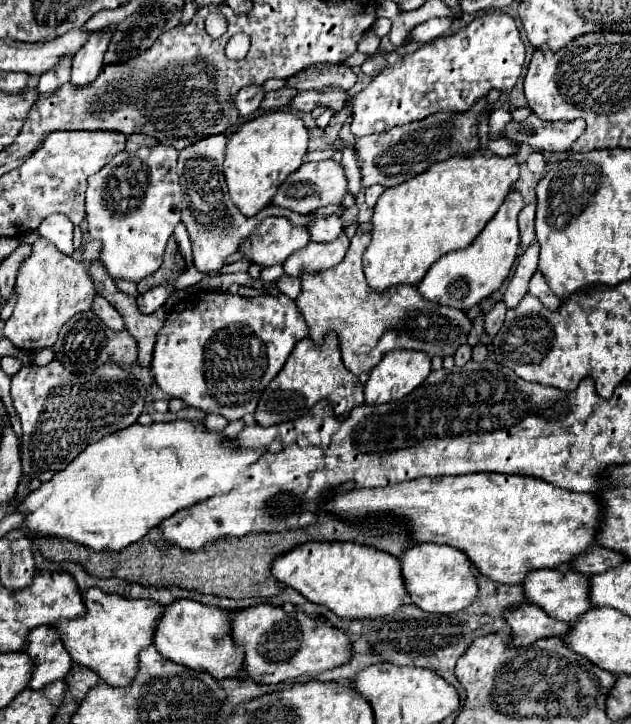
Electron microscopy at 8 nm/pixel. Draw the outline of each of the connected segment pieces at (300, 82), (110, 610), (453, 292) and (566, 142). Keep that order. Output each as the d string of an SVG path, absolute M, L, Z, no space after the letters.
M312 65L306 71L288 77L286 85L304 91L304 89L324 89L324 87L336 87L336 89L352 89L352 69L346 65Z
M92 587L84 593L84 603L88 607L88 613L84 617L60 621L54 625L60 633L66 649L70 651L70 655L76 663L96 671L108 685L112 685L112 687L132 685L138 675L138 655L142 649L148 649L154 643L154 633L162 619L164 607L152 599L126 599L116 593L104 593L102 589L96 589L96 587Z
M510 191L492 217L492 221L484 227L484 231L474 239L474 243L462 251L452 251L436 261L418 283L418 291L424 299L436 301L438 305L454 307L454 309L470 309L478 305L482 299L490 297L498 291L504 279L510 275L514 259L518 255L518 211L524 207L524 199L518 191Z
M530 115L522 123L510 123L504 131L508 139L528 143L538 151L568 151L572 143L584 133L584 119L574 121L540 121Z

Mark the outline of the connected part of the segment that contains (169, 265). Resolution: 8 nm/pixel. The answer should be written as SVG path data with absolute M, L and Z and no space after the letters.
M170 237L168 245L166 245L166 255L164 255L164 265L152 273L152 277L146 277L142 283L138 283L138 293L146 293L156 285L172 285L172 281L176 281L182 273L184 273L184 259L178 251L176 239Z

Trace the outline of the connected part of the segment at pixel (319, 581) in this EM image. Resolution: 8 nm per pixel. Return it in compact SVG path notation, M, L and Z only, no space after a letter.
M304 543L278 557L272 565L278 581L302 593L308 601L328 607L342 619L386 617L408 599L400 561L360 543Z

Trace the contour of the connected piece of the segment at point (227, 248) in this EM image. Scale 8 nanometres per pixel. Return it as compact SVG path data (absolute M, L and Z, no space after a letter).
M216 135L202 139L186 149L180 151L178 157L178 173L180 173L180 185L182 185L182 223L188 229L190 241L192 241L192 253L194 253L194 267L200 273L218 273L226 259L238 251L238 247L256 231L256 227L266 217L290 217L292 223L308 225L308 219L304 215L298 215L294 211L282 209L274 203L270 203L266 209L262 209L256 217L244 217L240 209L230 201L226 179L222 173L222 161L224 161L224 149L226 149L226 137Z

